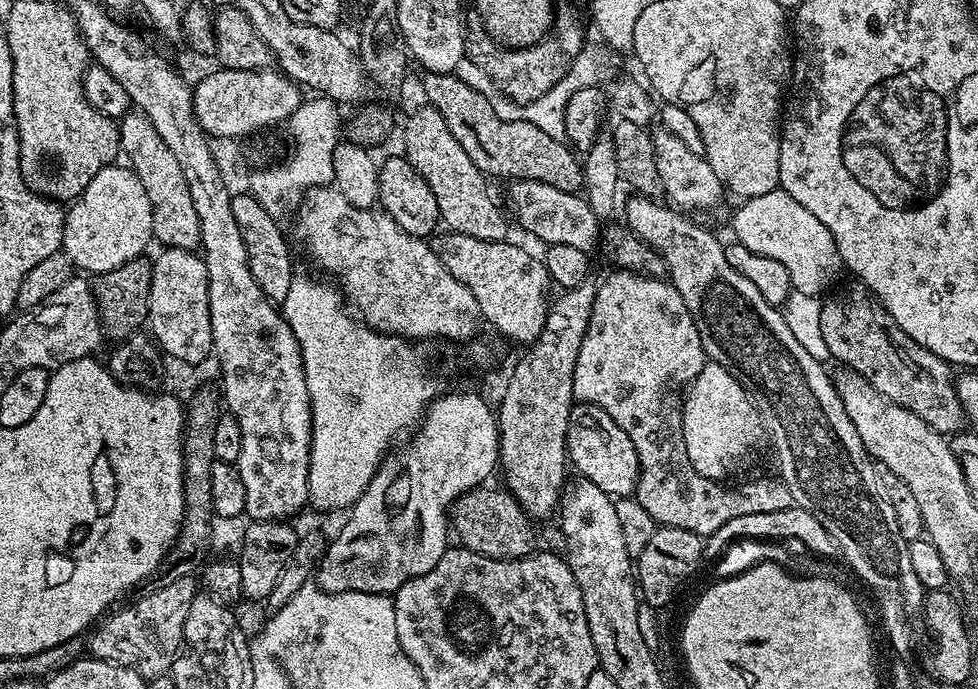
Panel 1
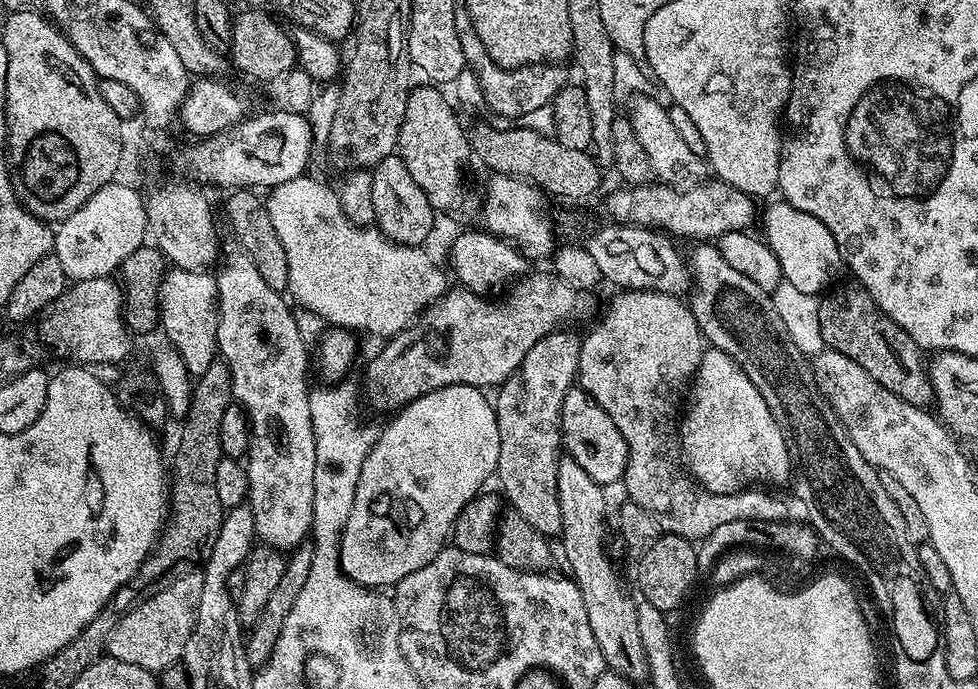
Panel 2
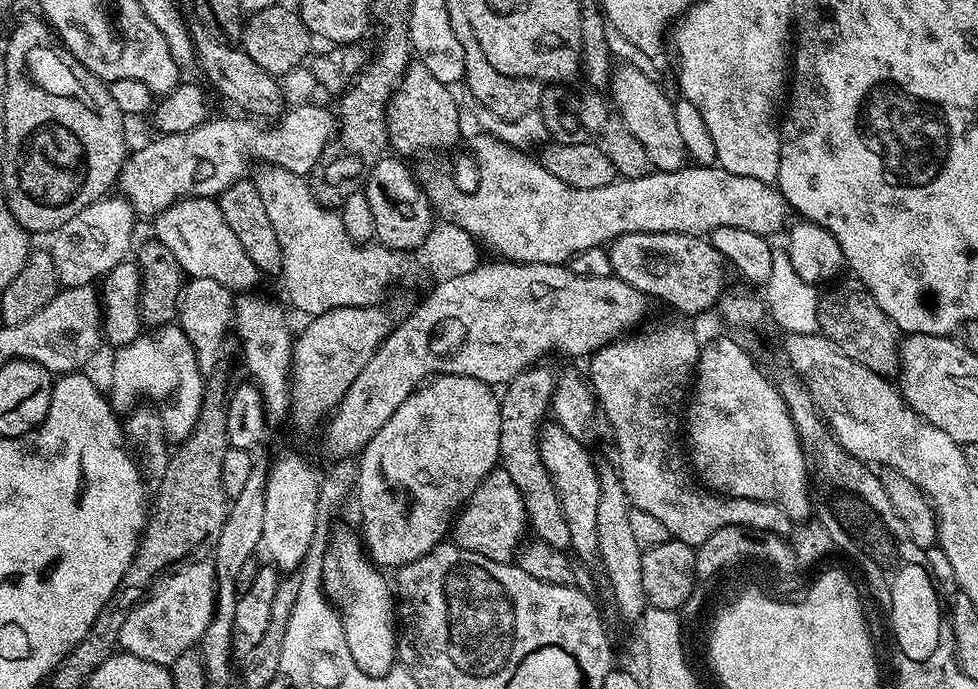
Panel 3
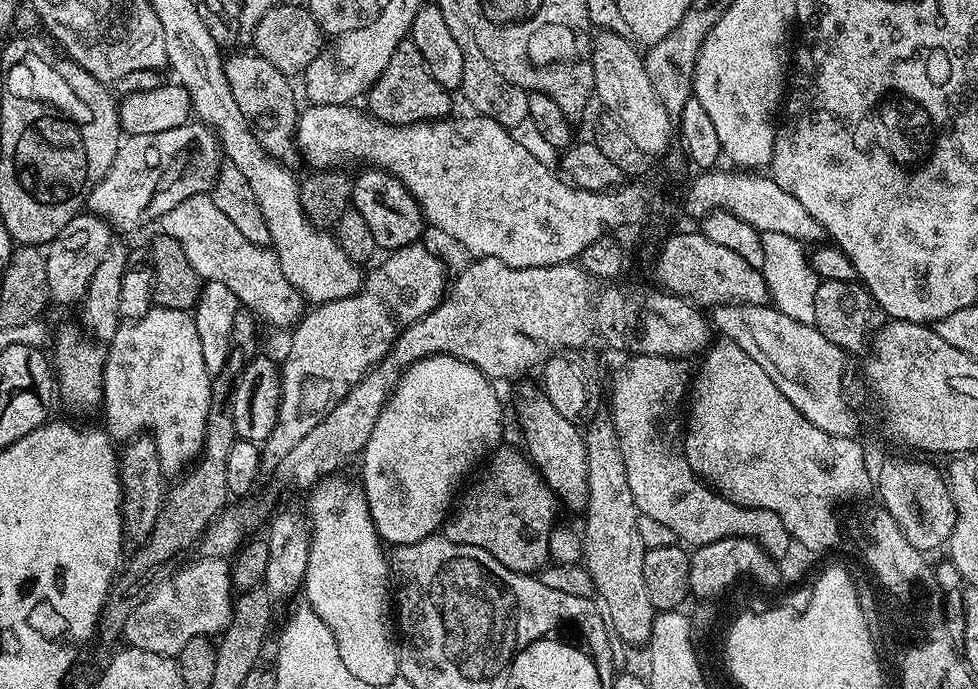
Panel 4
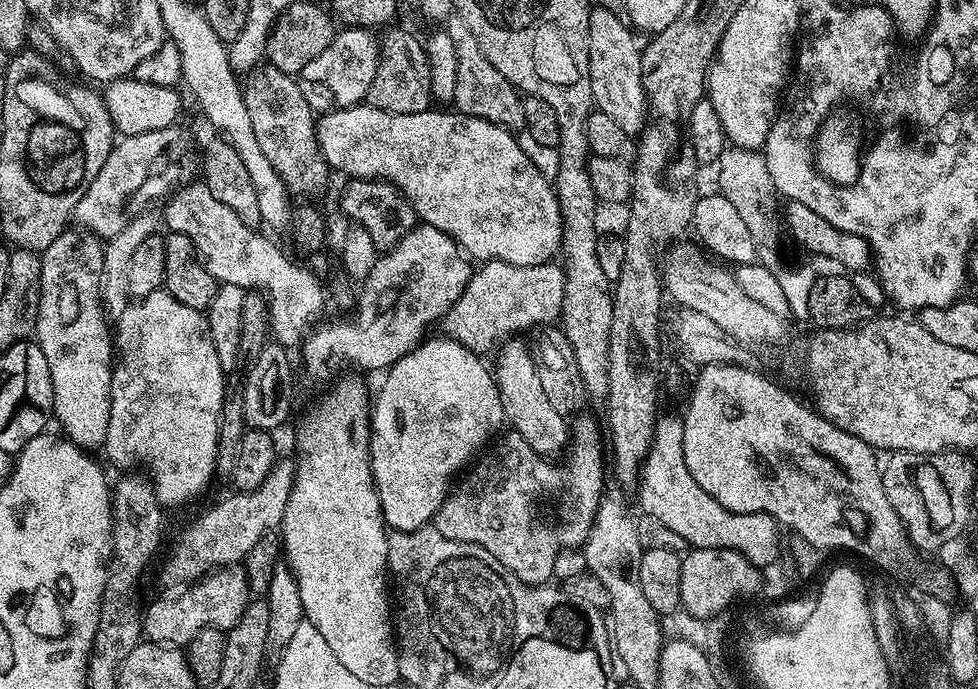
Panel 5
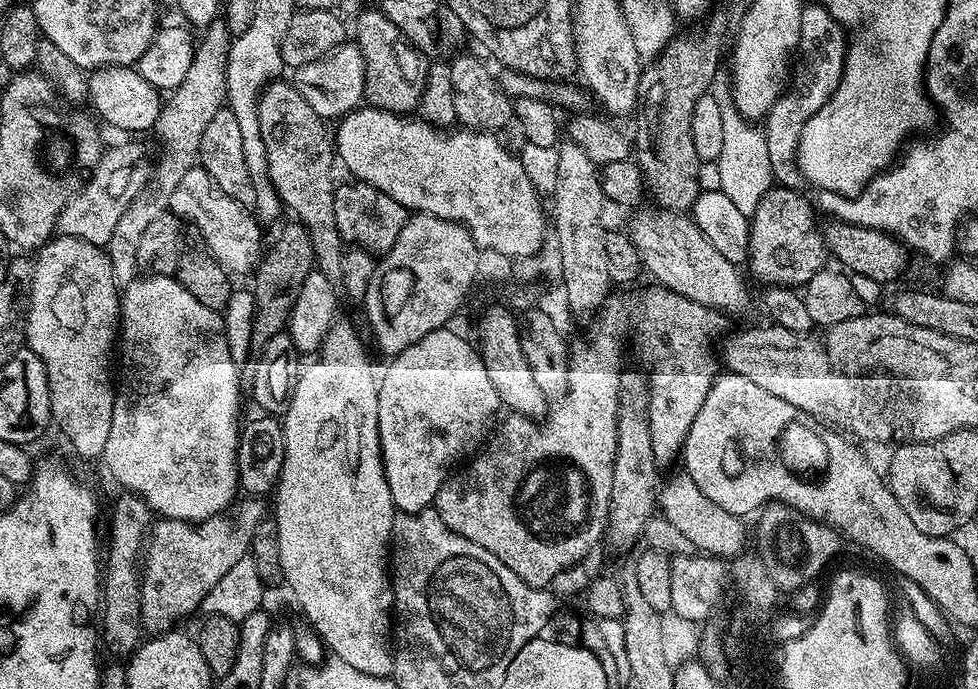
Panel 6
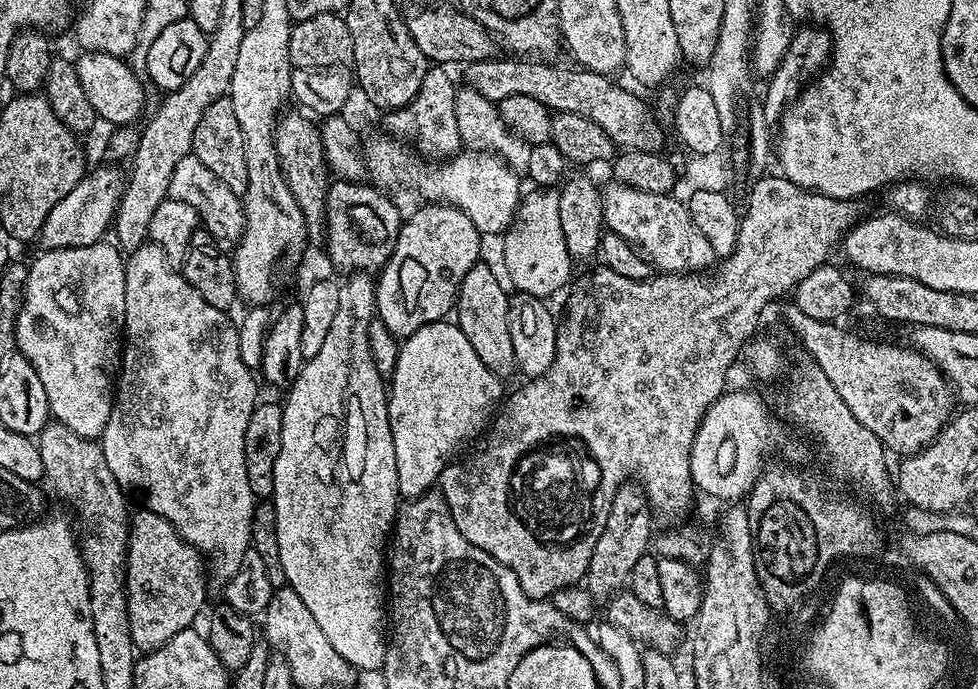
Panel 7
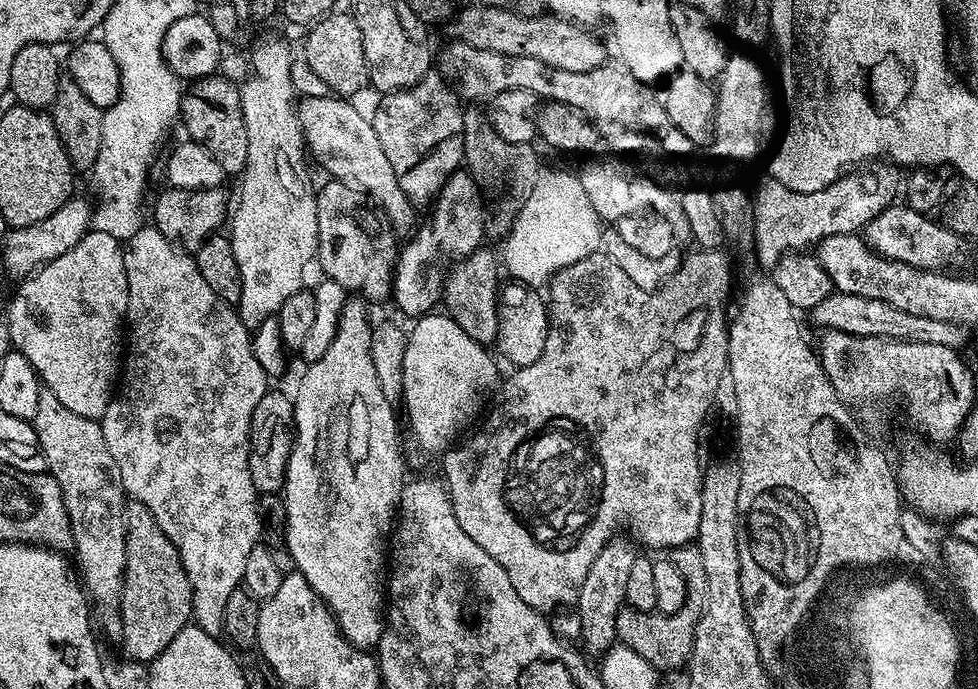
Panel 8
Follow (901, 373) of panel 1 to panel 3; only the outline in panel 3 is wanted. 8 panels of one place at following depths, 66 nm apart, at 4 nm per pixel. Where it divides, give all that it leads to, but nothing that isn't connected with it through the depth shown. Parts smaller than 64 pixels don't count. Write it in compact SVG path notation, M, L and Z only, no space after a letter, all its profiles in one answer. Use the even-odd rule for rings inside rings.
M847 279L833 283L829 287L833 288L819 297L817 302L819 335L838 345L842 354L846 354L846 358L862 362L862 366L874 370L882 377L895 377L900 370L898 345L902 333L896 323L882 310L882 306L874 302L870 290L866 290L861 280Z

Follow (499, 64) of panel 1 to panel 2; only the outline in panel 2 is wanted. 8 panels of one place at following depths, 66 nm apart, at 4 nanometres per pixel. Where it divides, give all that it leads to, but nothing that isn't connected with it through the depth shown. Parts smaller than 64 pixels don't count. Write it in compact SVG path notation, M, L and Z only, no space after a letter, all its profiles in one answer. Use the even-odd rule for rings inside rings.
M457 3L454 10L454 26L458 30L458 42L462 42L462 54L467 71L478 78L478 86L484 95L484 104L492 107L500 116L516 116L522 118L526 114L534 114L534 110L549 107L552 100L569 83L570 76L564 66L550 64L530 64L527 68L499 68L486 54L486 46L482 46L482 38L474 30L470 22L470 14L464 3Z

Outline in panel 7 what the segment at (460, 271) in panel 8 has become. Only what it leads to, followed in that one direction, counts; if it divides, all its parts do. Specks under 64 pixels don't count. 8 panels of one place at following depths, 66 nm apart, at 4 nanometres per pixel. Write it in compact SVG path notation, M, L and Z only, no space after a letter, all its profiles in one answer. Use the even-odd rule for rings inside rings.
M478 262L462 278L462 286L456 295L454 305L454 323L470 338L470 346L478 358L494 373L501 378L507 378L516 368L514 346L510 343L510 322L508 321L509 293L504 293L500 280L484 265Z

